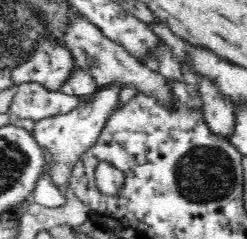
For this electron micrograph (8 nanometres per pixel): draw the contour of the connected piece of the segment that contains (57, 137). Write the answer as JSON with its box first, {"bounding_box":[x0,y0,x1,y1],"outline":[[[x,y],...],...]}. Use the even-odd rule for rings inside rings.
{"bounding_box":[31,83,123,187],"outline":[[[122,83],[104,85],[91,94],[91,99],[88,102],[80,103],[68,114],[43,118],[34,122],[31,131],[33,137],[40,146],[46,147],[48,152],[52,154],[48,173],[52,175],[52,181],[56,187],[66,186],[73,162],[84,149],[87,149],[96,140],[106,121],[112,116],[114,108],[120,104],[120,94],[122,94],[123,87]]]}

